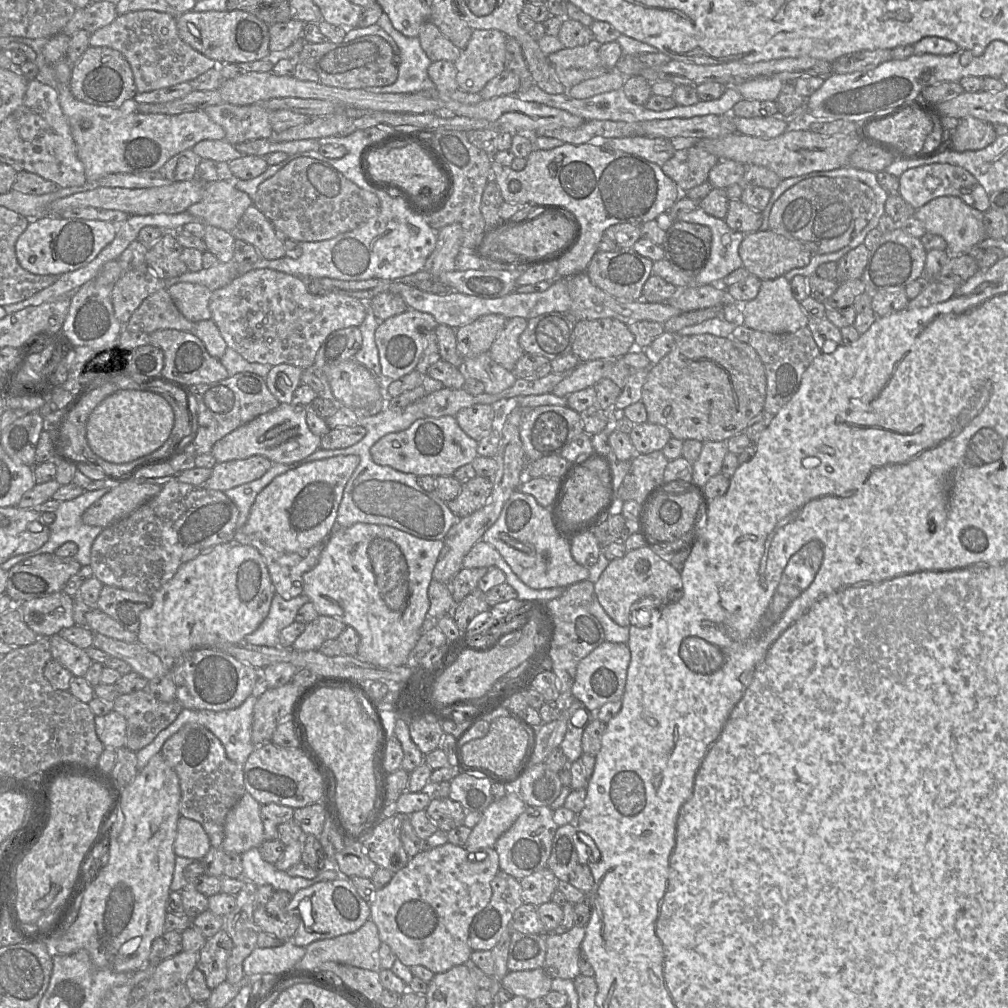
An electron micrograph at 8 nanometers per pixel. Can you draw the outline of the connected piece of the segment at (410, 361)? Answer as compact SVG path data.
M411 308L384 321L379 321L375 331L375 343L379 352L382 377L385 382L399 379L415 370L425 349L425 336L437 325L438 323L431 314Z

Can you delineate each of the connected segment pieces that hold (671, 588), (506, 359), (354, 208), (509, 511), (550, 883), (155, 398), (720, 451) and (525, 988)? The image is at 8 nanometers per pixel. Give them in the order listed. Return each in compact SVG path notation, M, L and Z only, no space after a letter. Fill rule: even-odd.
M642 546L611 560L594 583L594 593L608 616L618 625L629 627L631 605L641 598L654 598L660 604L677 601L682 596L681 574L653 549Z
M513 317L507 320L505 327L493 342L488 354L491 359L509 371L513 371L517 361L524 351L519 344L519 338L526 329L528 320Z
M297 157L262 182L254 200L283 239L319 242L352 231L376 216L379 199L348 180L326 161Z
M519 490L505 502L498 519L485 531L482 540L493 546L518 578L532 589L568 587L588 580L588 568L573 559L570 541L556 533L548 508Z
M546 867L520 879L519 882L523 903L538 907L551 901L553 893L557 890L559 879Z
M118 390L101 401L86 424L86 439L91 450L116 464L132 462L159 449L174 426L174 412L159 394L144 390Z
M726 441L702 442L698 459L692 464L692 480L702 486L721 472L725 455L729 452Z
M543 968L509 971L501 981L502 988L527 1000L546 996L552 990L551 983L552 978Z

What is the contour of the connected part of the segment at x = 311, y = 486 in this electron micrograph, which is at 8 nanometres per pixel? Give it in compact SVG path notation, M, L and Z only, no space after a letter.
M357 455L334 456L305 463L276 476L256 496L242 531L278 551L288 553L306 553L317 544L326 542L337 528L336 518L344 488L359 462L360 458Z

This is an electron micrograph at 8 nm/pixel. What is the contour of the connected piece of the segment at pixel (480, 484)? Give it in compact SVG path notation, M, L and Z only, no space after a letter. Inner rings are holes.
M475 476L461 482L459 495L446 504L454 515L462 518L483 507L489 501L491 492L492 478Z

